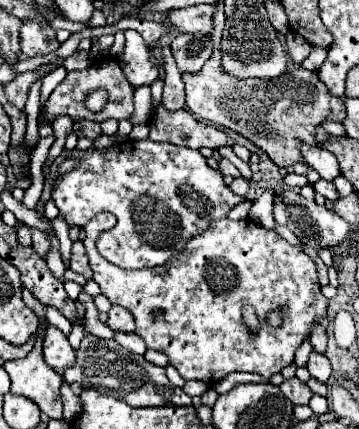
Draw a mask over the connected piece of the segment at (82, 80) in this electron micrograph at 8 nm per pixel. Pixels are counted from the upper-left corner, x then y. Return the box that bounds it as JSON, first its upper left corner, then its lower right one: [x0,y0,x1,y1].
[46,60,136,122]

